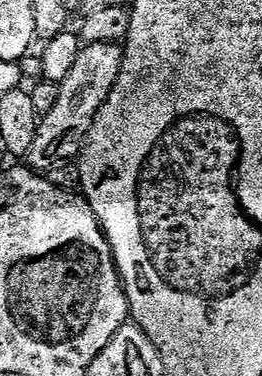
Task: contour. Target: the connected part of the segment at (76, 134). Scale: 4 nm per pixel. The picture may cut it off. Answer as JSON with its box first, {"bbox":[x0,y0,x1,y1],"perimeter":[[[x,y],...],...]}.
{"bbox":[25,44,124,172],"perimeter":[[[86,44],[80,49],[73,68],[69,68],[69,76],[58,83],[59,95],[55,98],[55,103],[51,106],[51,111],[47,115],[38,119],[35,127],[35,135],[31,141],[31,147],[27,149],[25,162],[30,169],[36,172],[51,172],[54,166],[63,166],[67,161],[78,159],[83,143],[91,130],[91,125],[95,123],[95,117],[99,115],[99,109],[107,103],[107,98],[111,95],[111,89],[117,84],[119,73],[123,67],[124,47],[119,44]]]}

